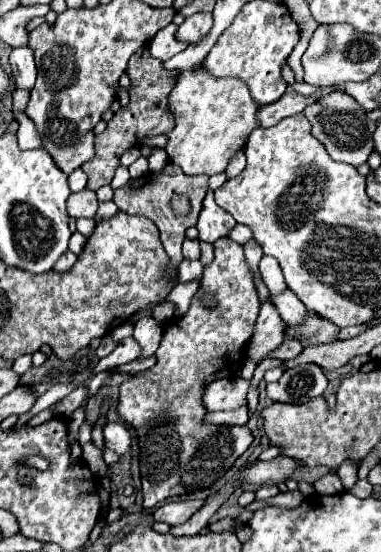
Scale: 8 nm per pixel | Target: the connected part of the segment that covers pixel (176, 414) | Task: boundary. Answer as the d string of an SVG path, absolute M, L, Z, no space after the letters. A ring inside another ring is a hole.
M229 237L215 241L215 259L205 267L201 287L191 299L189 311L177 319L171 319L163 327L163 339L155 353L157 363L151 369L135 373L133 379L125 381L119 391L119 417L133 425L141 449L141 481L143 481L143 507L151 509L173 495L189 495L201 489L209 489L219 477L223 477L231 465L247 451L253 443L249 427L215 427L203 423L207 407L203 405L203 393L217 377L229 377L237 373L247 355L247 343L253 335L255 319L259 317L259 297L253 283L253 275L245 263L243 247ZM213 295L215 305L207 307L205 297ZM155 445L165 445L163 451L155 451Z

